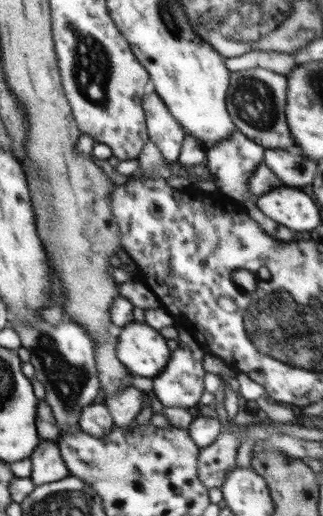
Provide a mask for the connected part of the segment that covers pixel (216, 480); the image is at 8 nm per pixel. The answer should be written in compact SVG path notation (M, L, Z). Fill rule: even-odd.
M236 426L234 431L223 431L218 438L205 449L199 449L198 478L207 491L212 488L221 489L227 474L236 467L236 453L238 452L238 436L241 430Z

